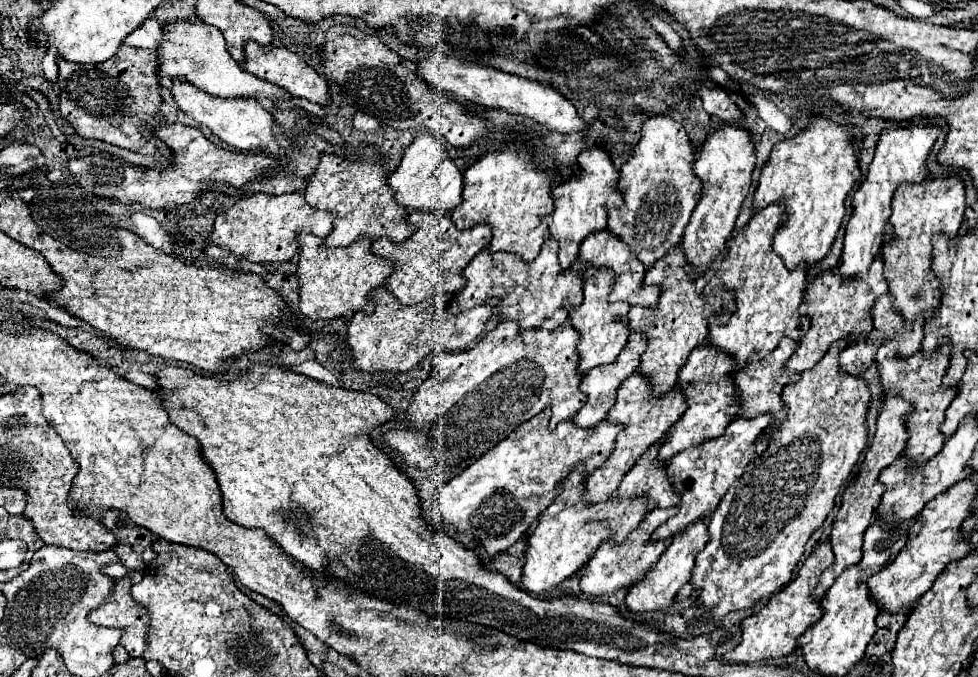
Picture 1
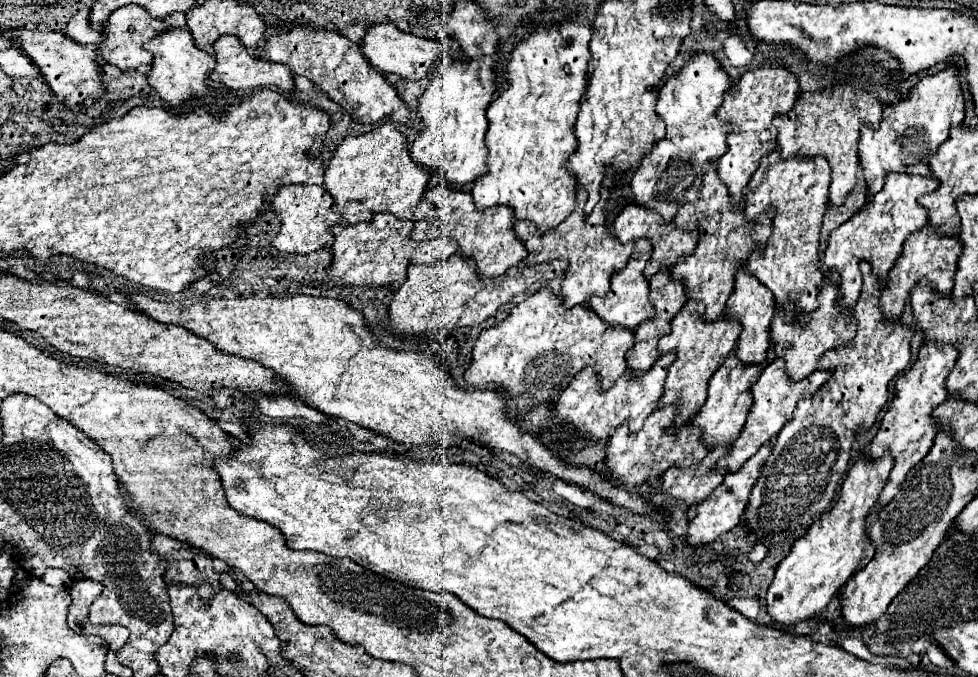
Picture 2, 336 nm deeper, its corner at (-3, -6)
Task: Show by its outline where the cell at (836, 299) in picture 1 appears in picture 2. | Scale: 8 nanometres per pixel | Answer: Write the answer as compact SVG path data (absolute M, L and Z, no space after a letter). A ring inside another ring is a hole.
M888 174L884 188L866 202L866 206L854 214L848 222L838 226L828 240L828 248L824 258L820 260L820 270L830 276L832 272L838 274L838 308L852 310L858 300L860 292L860 262L866 260L872 266L872 272L880 286L886 284L888 272L894 268L900 252L904 248L904 240L922 230L928 224L928 212L918 204L918 196L936 190L938 180L922 178L912 174Z

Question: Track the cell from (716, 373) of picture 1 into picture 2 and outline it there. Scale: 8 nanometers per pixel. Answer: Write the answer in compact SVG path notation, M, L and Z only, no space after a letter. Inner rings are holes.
M740 270L736 274L736 288L732 298L726 304L726 318L728 320L736 320L742 324L742 334L738 338L738 346L736 346L736 356L740 362L744 364L760 364L766 360L766 352L770 348L770 320L774 316L774 296L772 292L768 292L768 288L764 288L748 270Z

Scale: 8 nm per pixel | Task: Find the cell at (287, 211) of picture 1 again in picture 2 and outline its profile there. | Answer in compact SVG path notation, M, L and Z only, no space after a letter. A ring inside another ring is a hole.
M302 184L282 186L280 192L273 198L272 210L282 218L278 238L274 238L274 246L280 252L296 252L296 254L310 254L320 248L330 248L332 234L328 234L328 228L332 228L334 224L350 226L356 222L372 220L374 216L360 202L348 202L340 206L328 192L324 192L322 186L302 186Z

